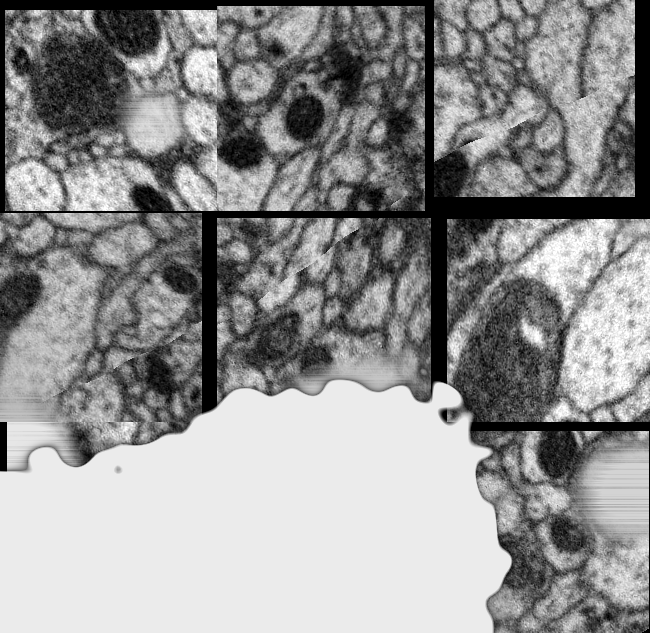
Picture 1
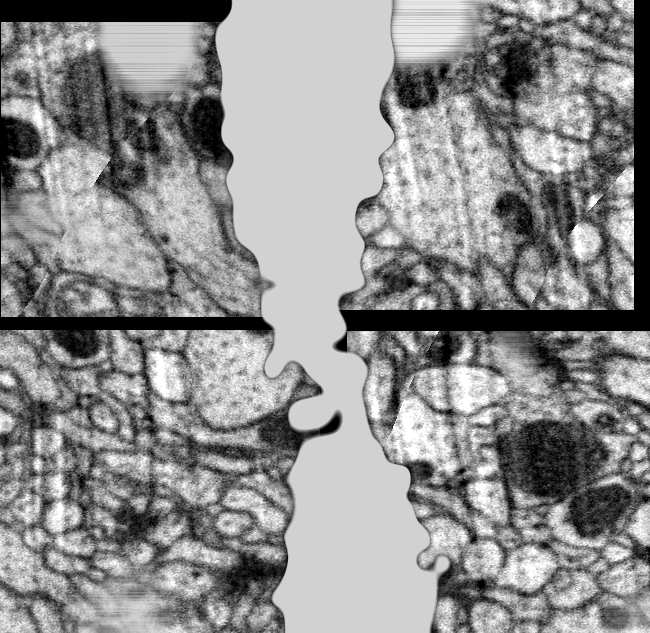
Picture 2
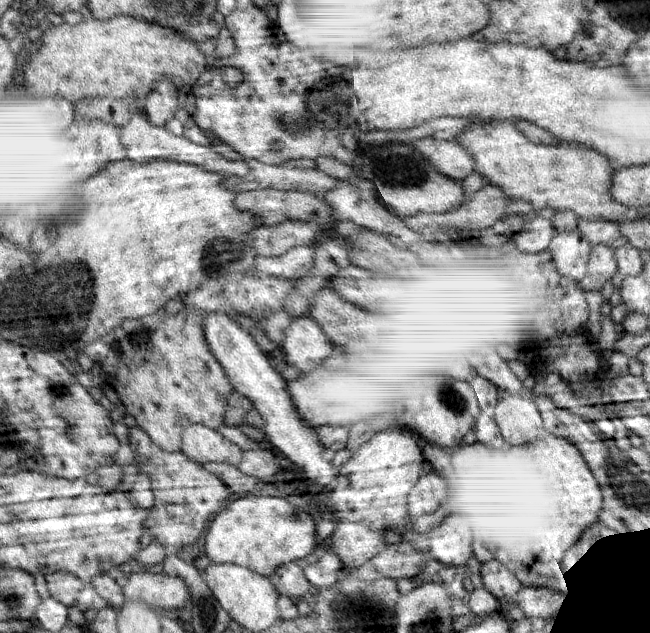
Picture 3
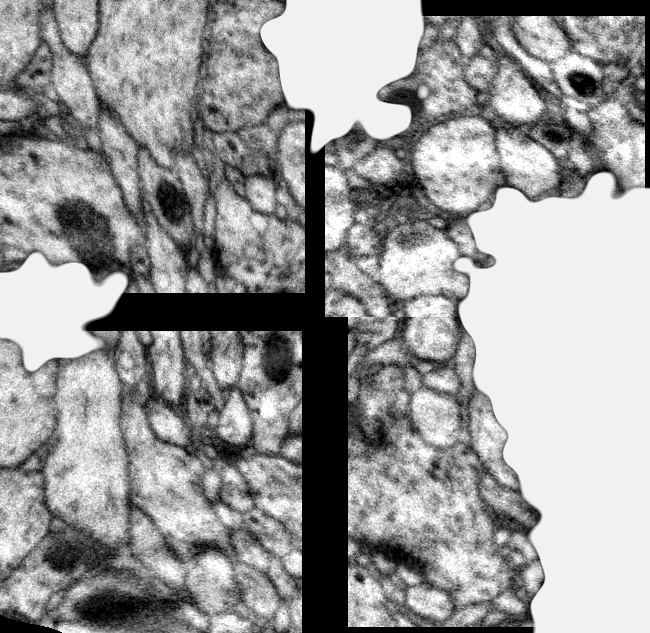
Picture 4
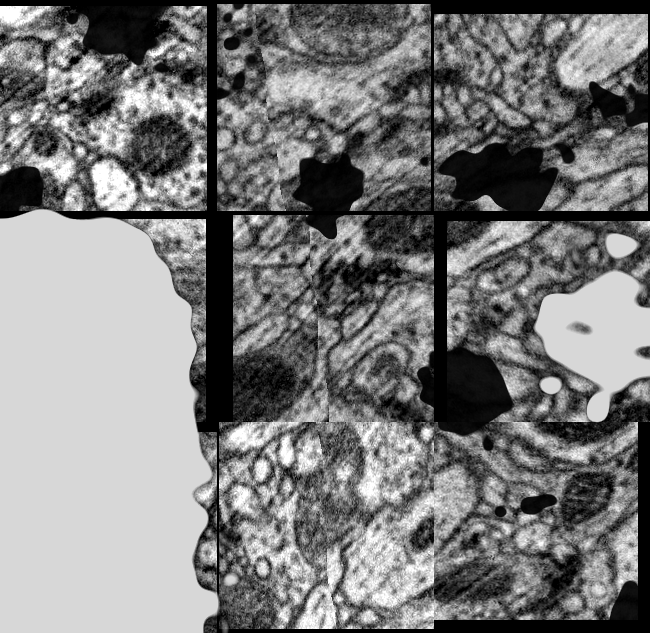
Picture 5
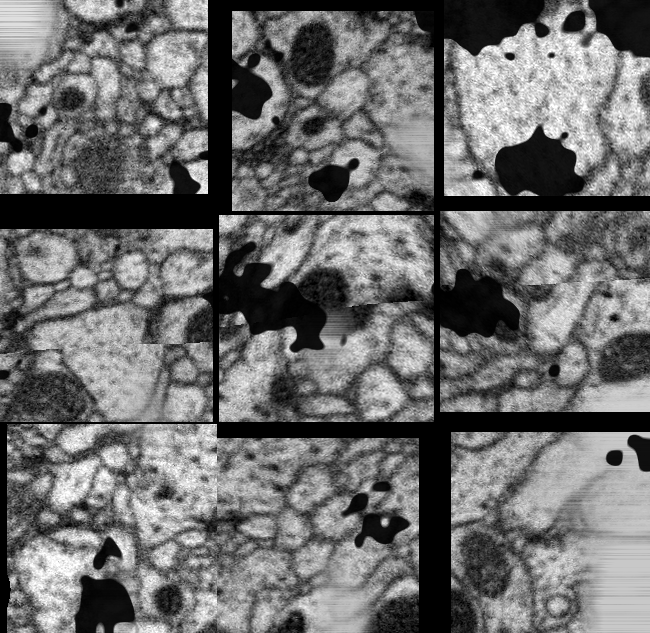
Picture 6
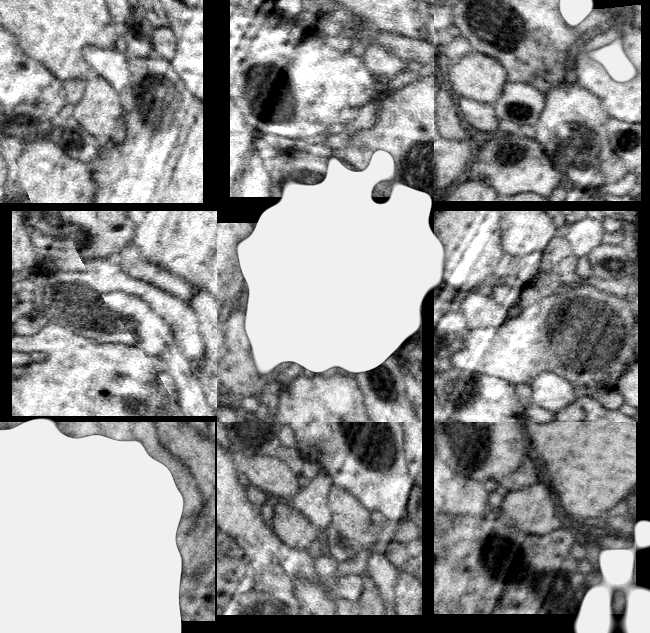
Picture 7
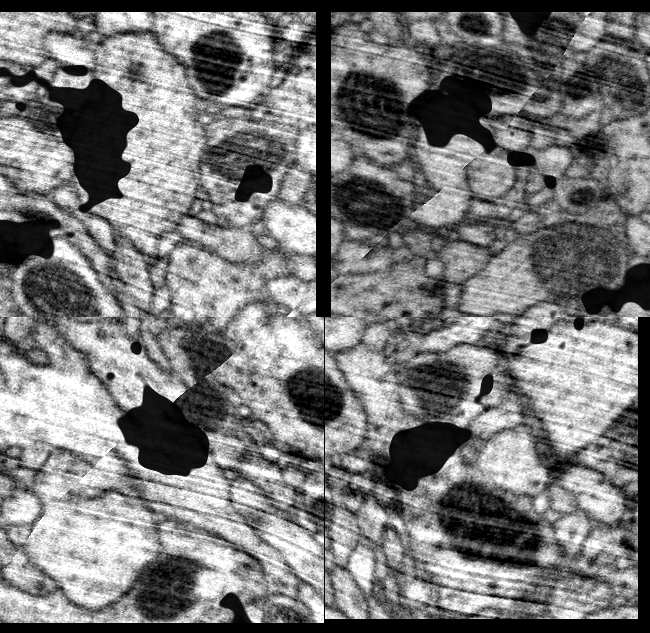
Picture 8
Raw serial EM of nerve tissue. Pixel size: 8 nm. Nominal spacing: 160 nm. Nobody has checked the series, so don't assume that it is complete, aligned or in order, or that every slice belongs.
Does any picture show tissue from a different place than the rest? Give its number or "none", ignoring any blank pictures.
5

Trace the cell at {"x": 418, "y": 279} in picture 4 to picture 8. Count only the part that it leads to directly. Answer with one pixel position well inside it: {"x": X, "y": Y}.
{"x": 577, "y": 269}

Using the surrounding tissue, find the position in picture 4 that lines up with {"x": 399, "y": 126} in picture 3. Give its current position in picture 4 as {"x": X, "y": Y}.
{"x": 124, "y": 384}

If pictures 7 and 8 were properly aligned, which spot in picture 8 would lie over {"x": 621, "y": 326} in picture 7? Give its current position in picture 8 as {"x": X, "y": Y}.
{"x": 608, "y": 252}

